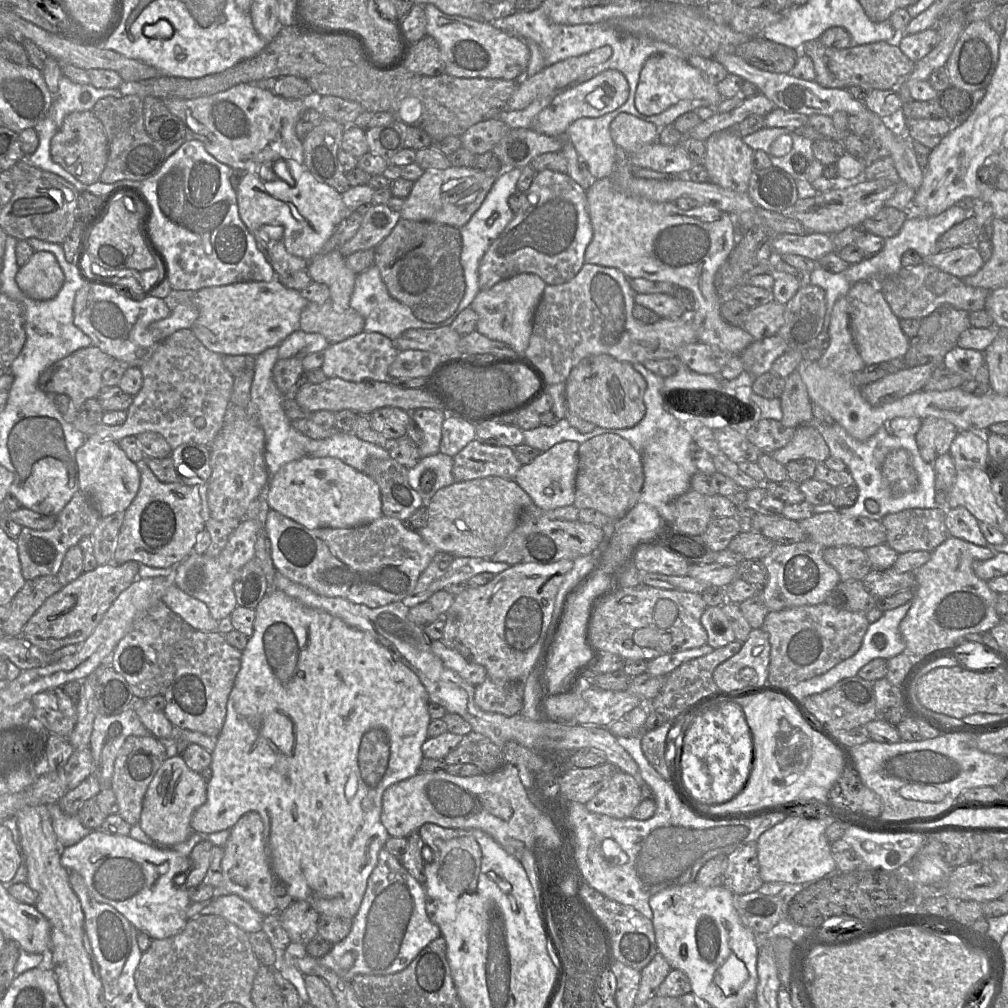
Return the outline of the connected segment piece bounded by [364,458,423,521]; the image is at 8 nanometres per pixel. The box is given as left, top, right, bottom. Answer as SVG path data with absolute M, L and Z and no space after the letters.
M369 458L364 473L378 484L382 513L405 521L423 506L421 494L408 481L408 468L392 458Z

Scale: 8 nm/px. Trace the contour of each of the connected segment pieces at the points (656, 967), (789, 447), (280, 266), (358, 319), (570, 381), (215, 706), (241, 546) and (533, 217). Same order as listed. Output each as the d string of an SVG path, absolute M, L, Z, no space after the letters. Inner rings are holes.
M657 952L649 964L641 970L640 986L634 999L635 1006L644 1005L657 996L659 986L671 970L665 957Z
M810 424L795 429L790 442L772 452L771 456L786 465L792 460L811 458L817 463L824 463L830 457L830 450L820 432Z
M259 230L253 232L253 234L259 250L265 255L266 259L274 268L276 276L307 269L309 261L288 253L282 239L278 242L274 240L265 242L260 237Z
M330 301L309 303L301 312L300 329L322 334L330 344L364 331L365 319L355 310L340 310Z
M608 354L589 355L572 369L565 381L566 406L582 419L602 428L630 428L646 413L644 377L627 361Z
M195 630L175 644L172 662L175 673L173 682L163 695L166 699L164 714L175 727L218 737L226 719L227 701L241 668L242 651L231 646L225 635L219 632Z
M243 519L230 535L225 548L217 557L192 553L175 567L174 585L189 596L204 602L211 616L221 621L236 609L234 583L237 574L250 560L256 557L255 544L260 524L254 519Z
M542 170L537 173L526 195L527 199L521 210L491 243L480 261L478 269L480 290L488 290L500 281L521 273L536 274L548 285L563 284L574 278L585 264L584 254L593 238L593 227L587 210L586 190L568 173ZM531 194L538 196L535 205L529 201Z

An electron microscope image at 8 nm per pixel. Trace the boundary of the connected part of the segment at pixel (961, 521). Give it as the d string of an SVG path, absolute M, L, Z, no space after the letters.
M965 507L947 509L945 526L950 532L950 536L987 547L988 542L980 530L979 521Z

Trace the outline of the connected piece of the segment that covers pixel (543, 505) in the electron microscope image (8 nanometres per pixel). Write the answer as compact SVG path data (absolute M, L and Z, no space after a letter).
M572 440L557 443L518 470L514 480L542 510L550 511L574 504L579 445Z

